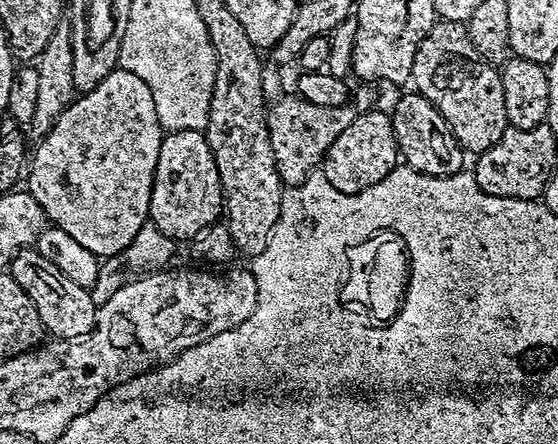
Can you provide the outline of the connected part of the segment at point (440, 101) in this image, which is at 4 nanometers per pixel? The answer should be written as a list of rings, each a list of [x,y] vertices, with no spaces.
[[[436,19],[434,26],[417,46],[410,79],[419,92],[449,122],[464,153],[478,154],[497,146],[501,134],[509,127],[505,114],[505,86],[500,69],[479,59],[467,33],[466,23]]]

